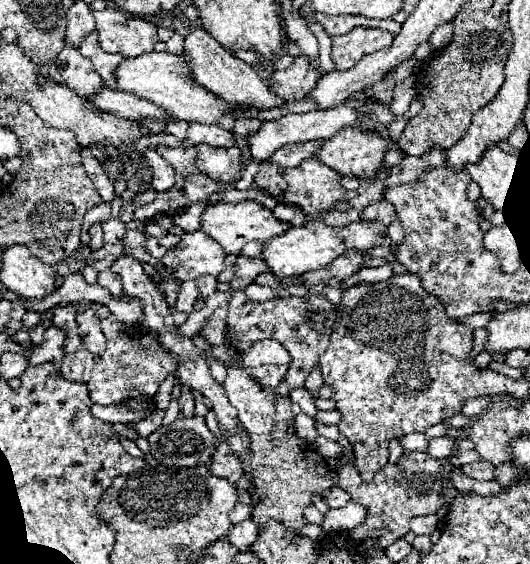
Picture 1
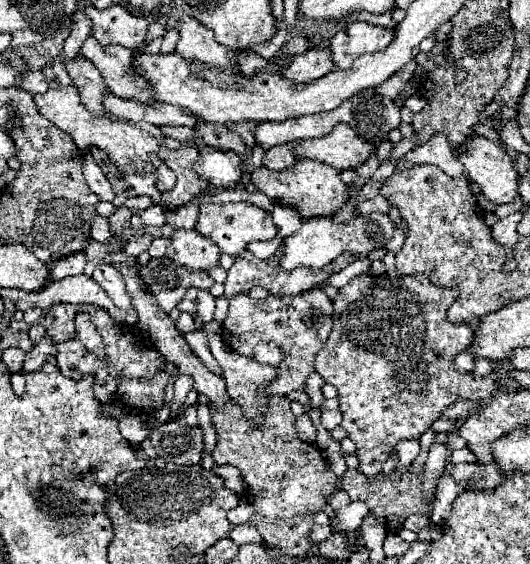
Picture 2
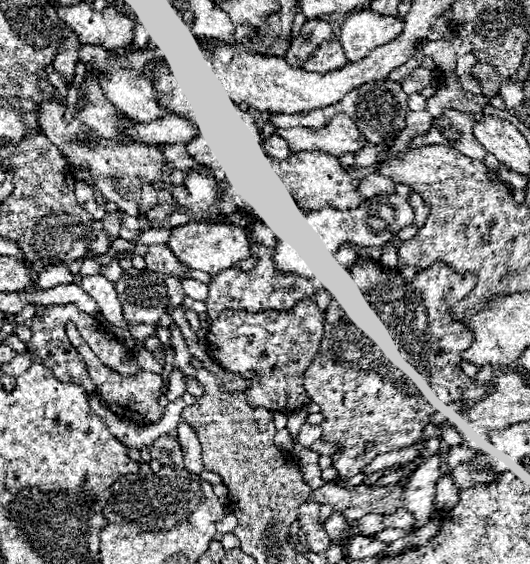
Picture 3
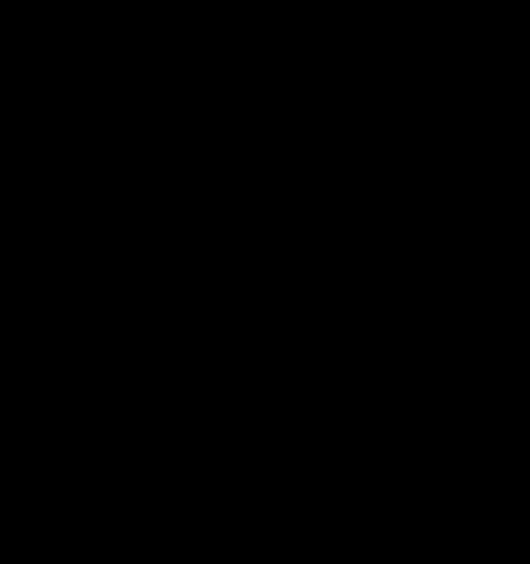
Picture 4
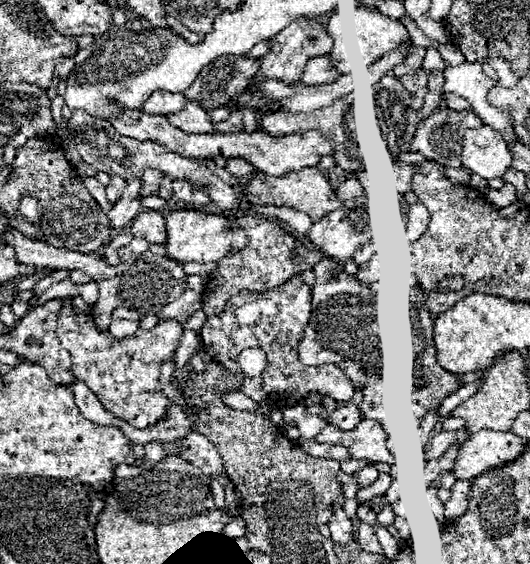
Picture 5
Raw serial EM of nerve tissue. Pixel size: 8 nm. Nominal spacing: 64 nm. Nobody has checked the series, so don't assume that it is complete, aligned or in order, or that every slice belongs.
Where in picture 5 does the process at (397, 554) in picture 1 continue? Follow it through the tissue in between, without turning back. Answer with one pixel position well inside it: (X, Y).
(370, 544)

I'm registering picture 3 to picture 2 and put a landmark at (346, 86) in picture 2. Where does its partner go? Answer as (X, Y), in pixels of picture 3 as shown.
(352, 80)

